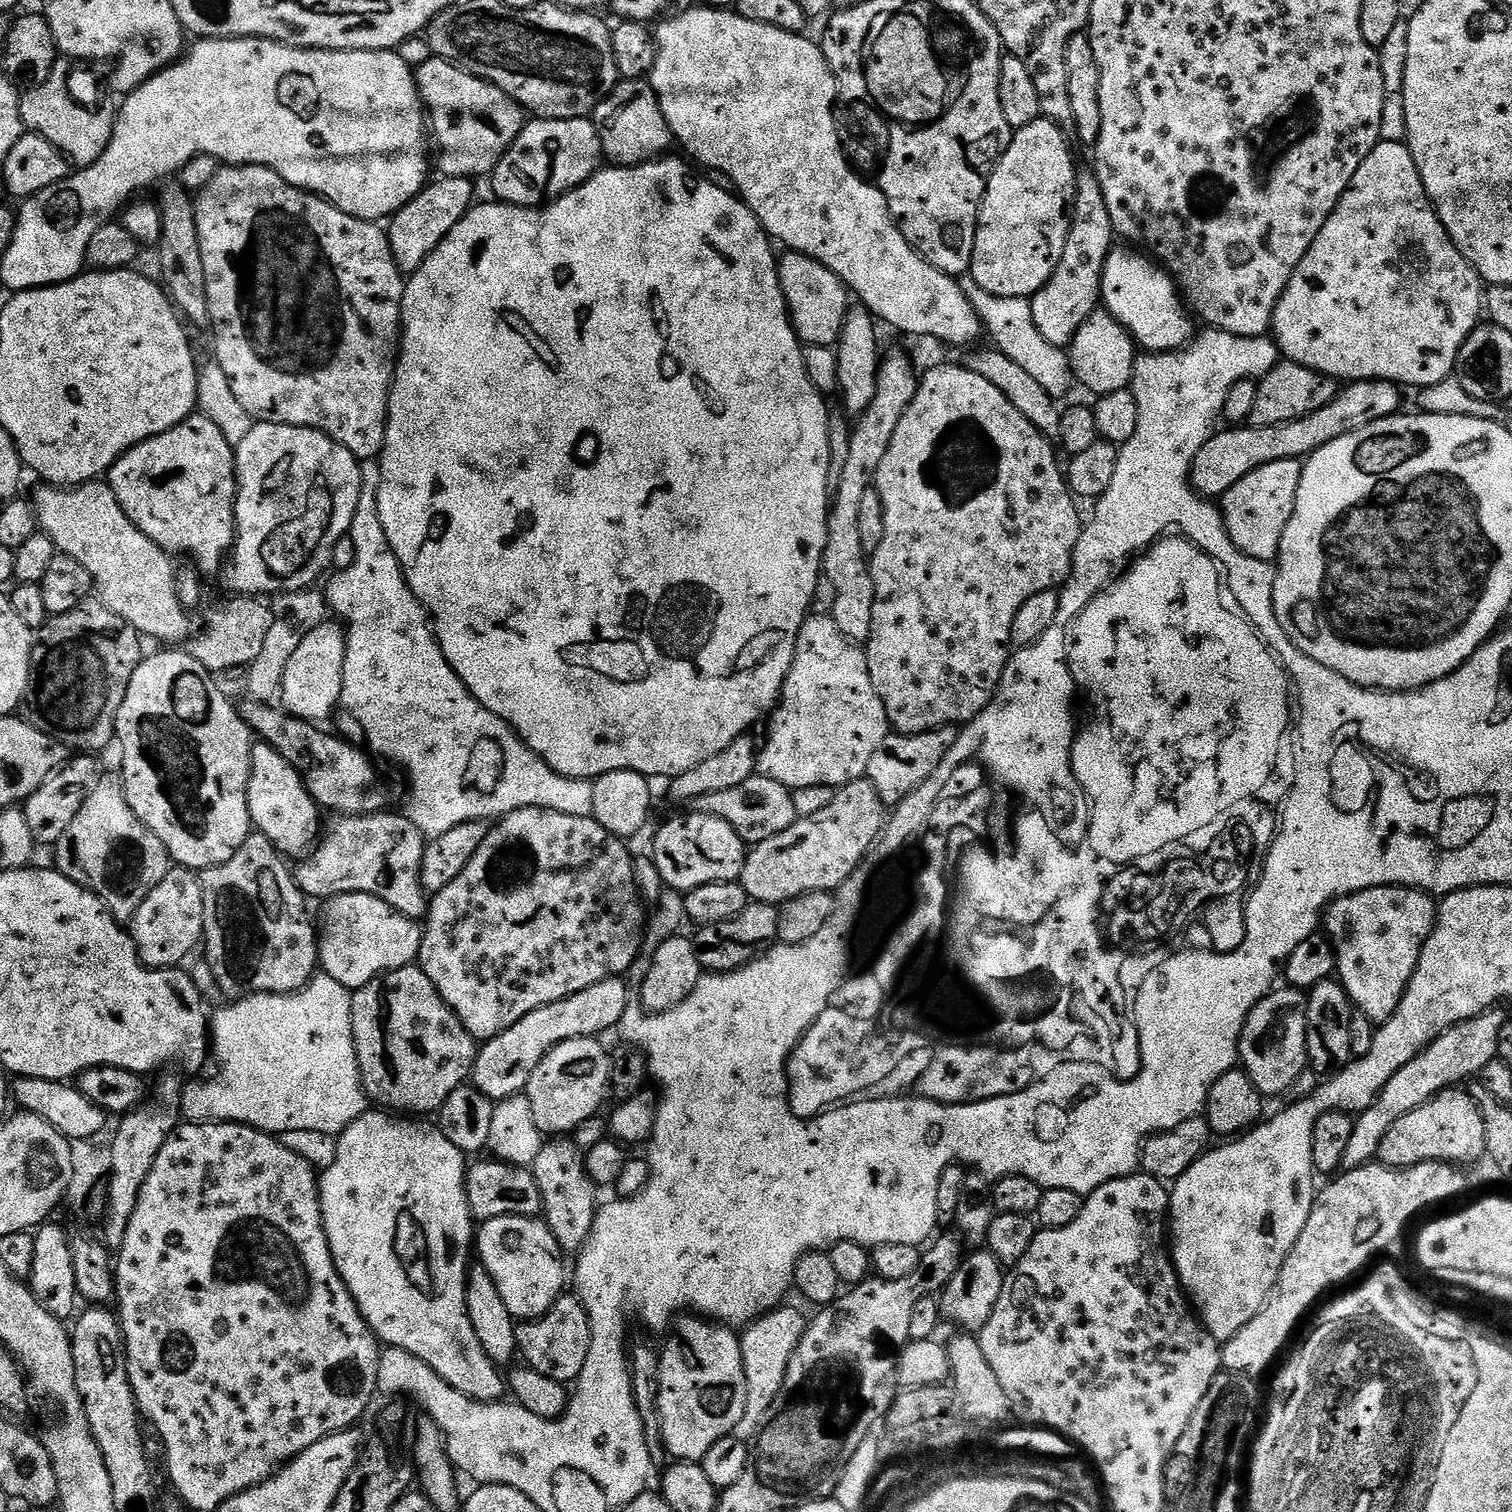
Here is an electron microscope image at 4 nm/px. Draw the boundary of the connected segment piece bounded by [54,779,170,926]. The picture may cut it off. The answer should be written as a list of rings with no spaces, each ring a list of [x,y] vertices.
[[[115,779],[103,780],[89,792],[82,810],[74,814],[74,822],[54,846],[55,867],[66,878],[93,892],[117,924],[124,926],[138,906],[146,902],[146,894],[166,878],[170,857],[168,847],[130,810],[123,787]]]

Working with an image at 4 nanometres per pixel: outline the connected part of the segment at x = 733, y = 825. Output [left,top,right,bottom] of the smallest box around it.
[690,774,798,846]

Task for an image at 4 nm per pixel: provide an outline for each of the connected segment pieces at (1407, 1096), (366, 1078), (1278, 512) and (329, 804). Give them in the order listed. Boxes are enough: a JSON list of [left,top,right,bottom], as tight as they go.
[[1344,1006,1506,1168],[352,966,478,1114],[1222,460,1302,561],[242,703,385,816]]

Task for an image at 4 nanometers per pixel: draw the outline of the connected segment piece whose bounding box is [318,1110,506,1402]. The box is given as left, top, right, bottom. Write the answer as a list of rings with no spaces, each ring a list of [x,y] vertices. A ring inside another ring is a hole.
[[[369,1110],[360,1115],[344,1132],[339,1133],[336,1144],[336,1161],[325,1172],[318,1176],[320,1186],[320,1209],[324,1219],[324,1233],[330,1242],[330,1254],[336,1263],[338,1274],[342,1282],[350,1290],[362,1318],[372,1327],[372,1333],[377,1340],[390,1348],[401,1348],[414,1354],[426,1366],[430,1366],[454,1390],[469,1396],[471,1400],[487,1400],[496,1402],[506,1392],[506,1380],[499,1376],[497,1365],[482,1350],[482,1342],[478,1342],[478,1334],[474,1334],[474,1326],[470,1326],[468,1307],[466,1306],[466,1286],[470,1263],[468,1259],[474,1256],[474,1217],[468,1205],[466,1194],[466,1153],[458,1150],[450,1138],[435,1123],[419,1124],[416,1118],[401,1118],[396,1114],[389,1114],[384,1110]]]

